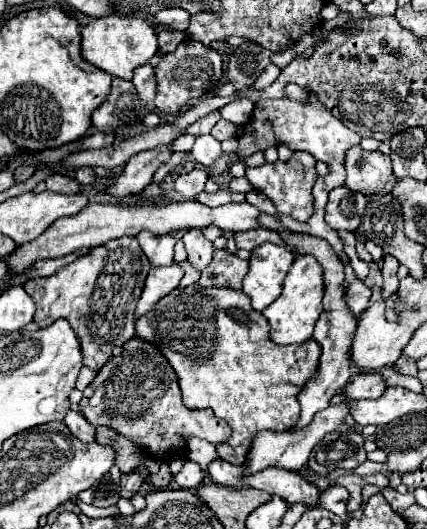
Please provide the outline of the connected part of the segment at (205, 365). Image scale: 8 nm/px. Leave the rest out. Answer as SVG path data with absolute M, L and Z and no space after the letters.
M190 285L186 289L174 289L170 295L158 301L156 309L136 321L136 335L146 341L158 345L164 357L170 361L178 375L178 383L182 389L184 405L190 409L212 407L220 419L226 419L232 427L232 435L228 441L218 443L218 457L228 463L242 465L250 451L252 439L258 431L286 431L290 429L290 421L296 421L300 415L298 393L304 383L316 375L316 367L320 361L320 345L314 339L300 345L276 345L270 339L270 325L262 313L258 313L244 291L210 287L200 289L198 285Z

